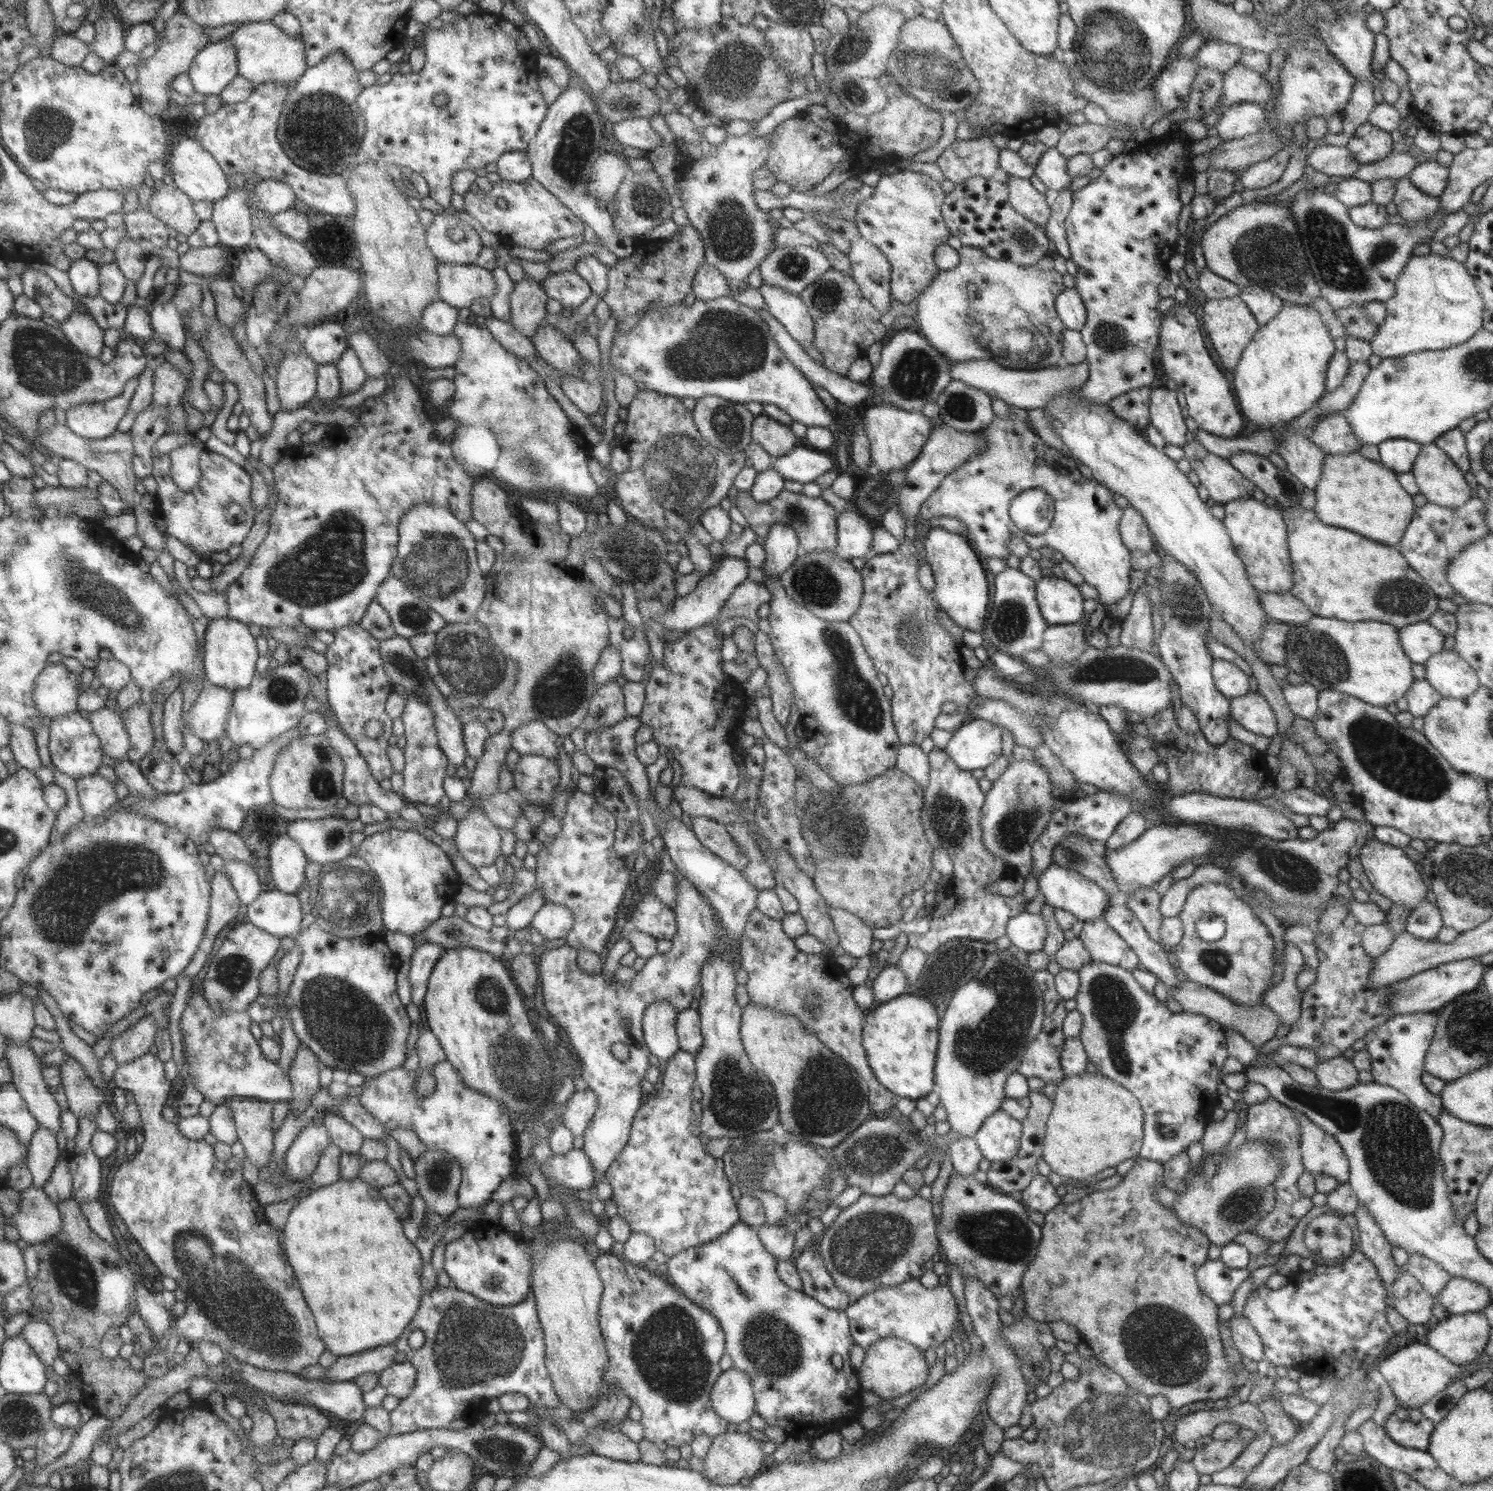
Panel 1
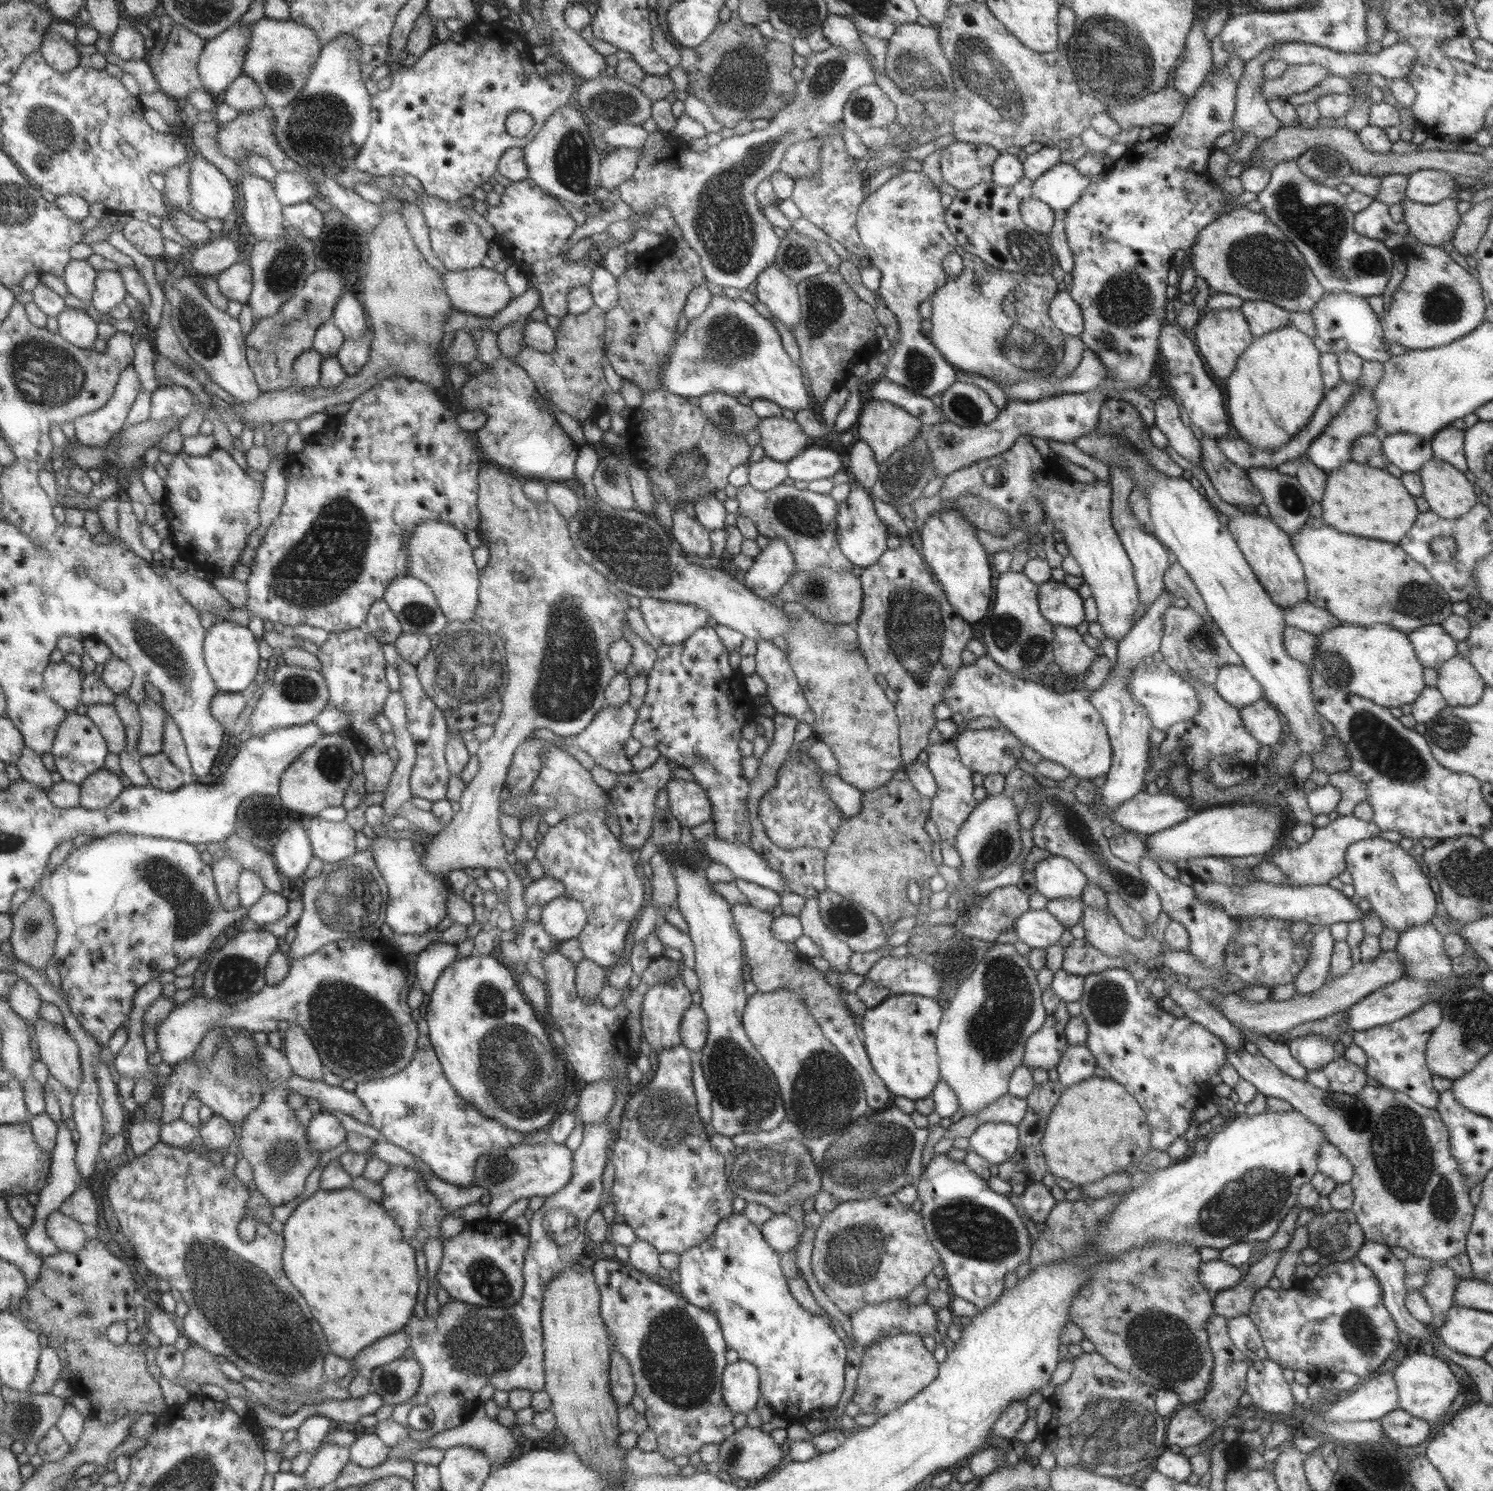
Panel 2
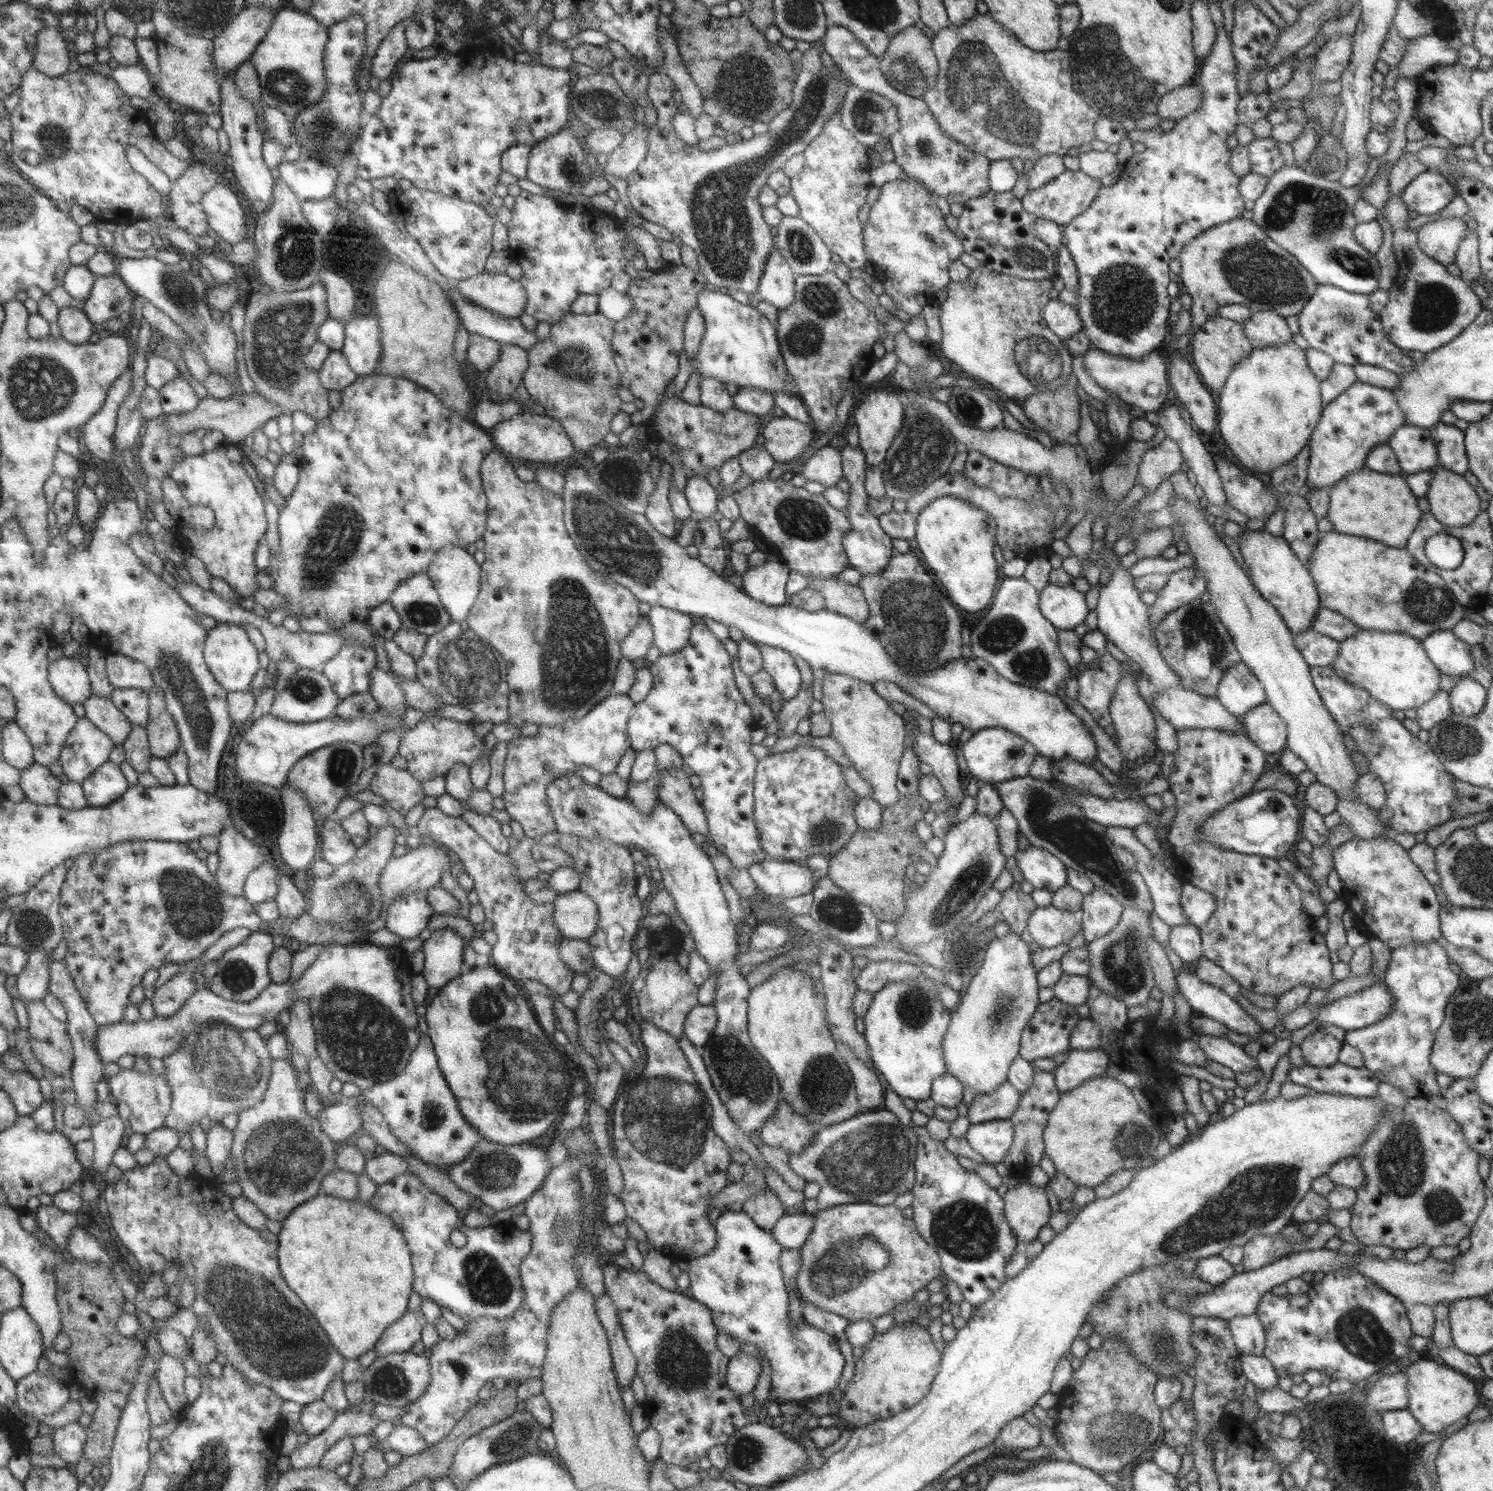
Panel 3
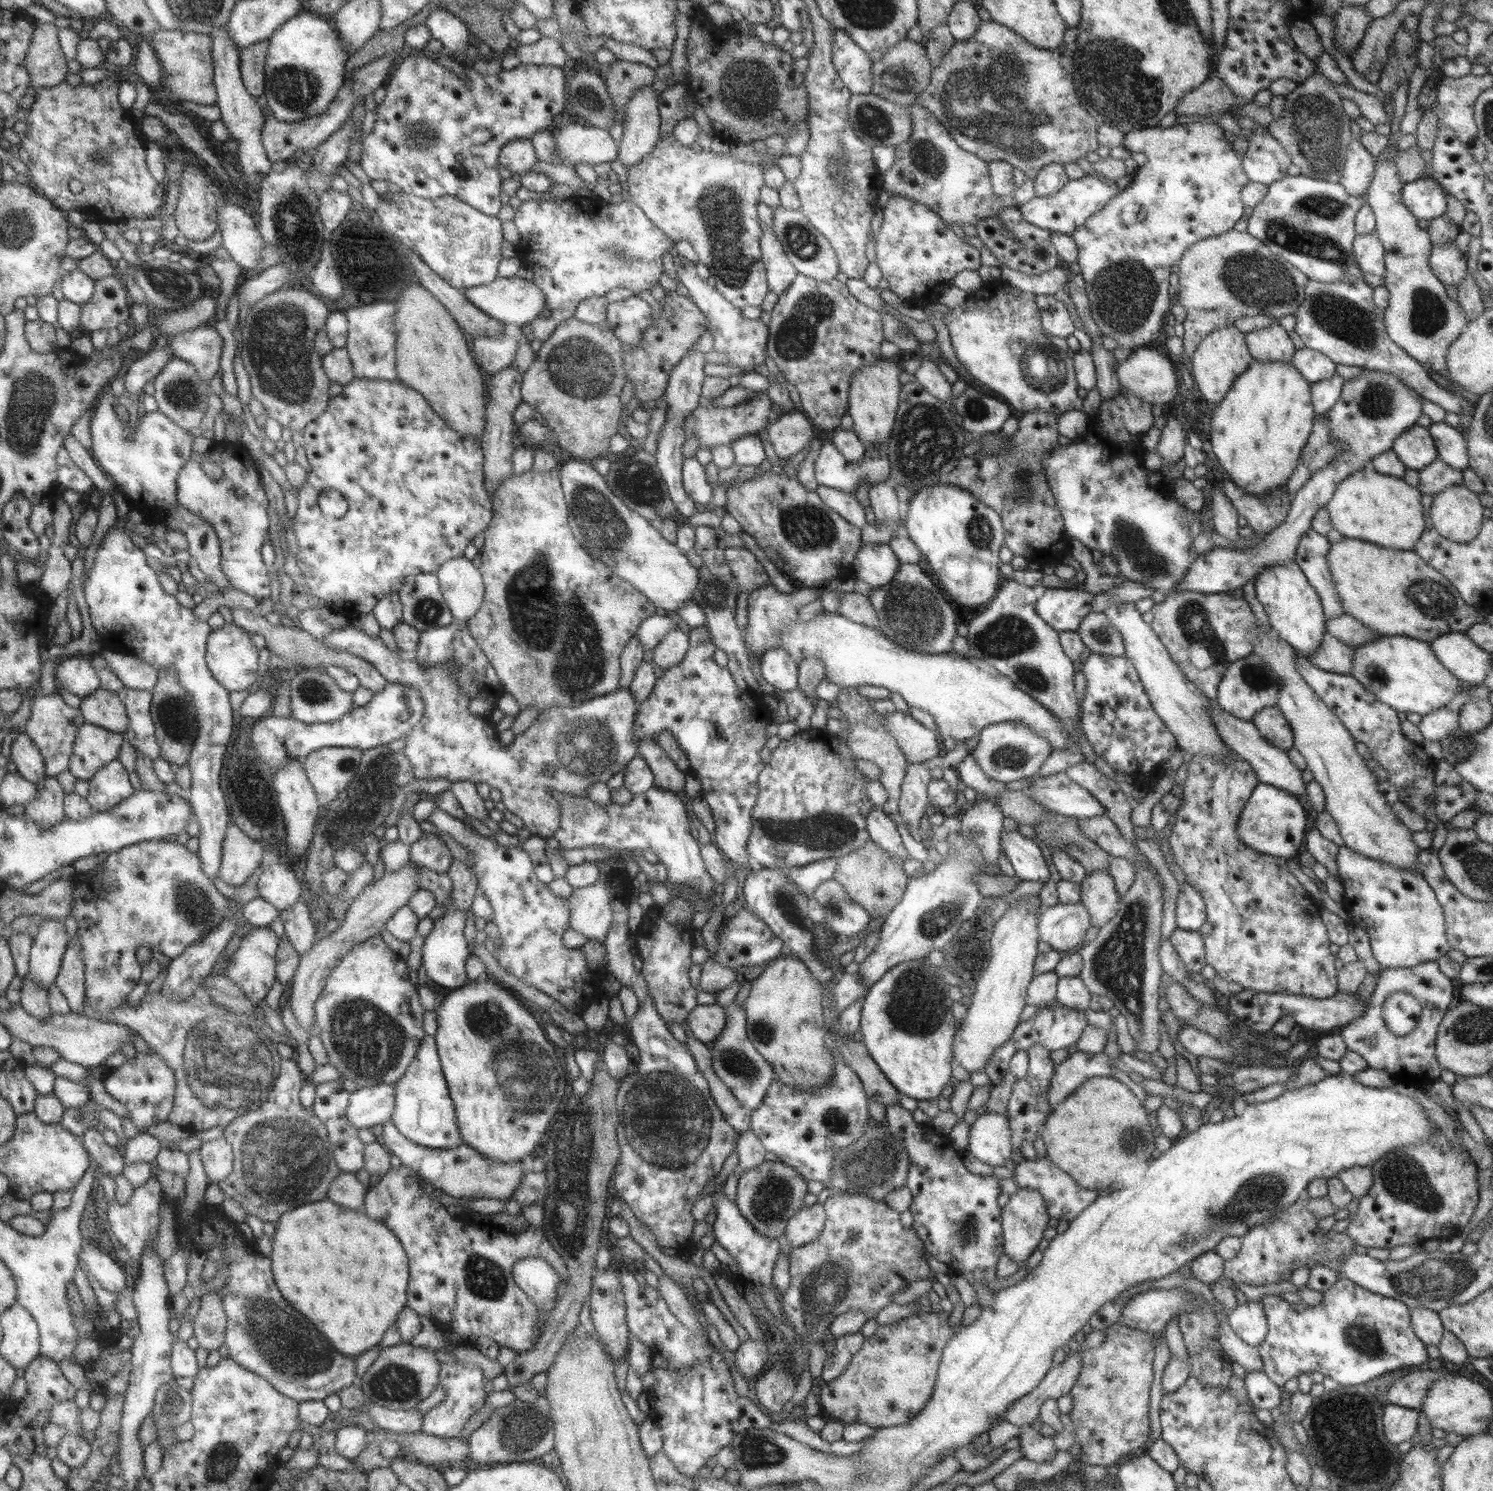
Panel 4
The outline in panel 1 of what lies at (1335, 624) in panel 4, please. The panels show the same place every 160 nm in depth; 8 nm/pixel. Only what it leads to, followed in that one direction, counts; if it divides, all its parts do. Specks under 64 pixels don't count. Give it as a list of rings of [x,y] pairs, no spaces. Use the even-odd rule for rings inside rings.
[[[1258,592],[1262,610],[1269,619],[1297,626],[1305,624],[1314,614],[1298,598],[1288,592]]]

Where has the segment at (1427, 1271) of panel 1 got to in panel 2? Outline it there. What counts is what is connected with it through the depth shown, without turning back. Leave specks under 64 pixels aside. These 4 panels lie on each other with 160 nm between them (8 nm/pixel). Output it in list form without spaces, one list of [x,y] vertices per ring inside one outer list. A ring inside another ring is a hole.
[[[1434,1264],[1429,1270],[1420,1294],[1434,1314],[1429,1326],[1438,1332],[1444,1323],[1445,1311],[1453,1304],[1456,1277],[1445,1264]]]

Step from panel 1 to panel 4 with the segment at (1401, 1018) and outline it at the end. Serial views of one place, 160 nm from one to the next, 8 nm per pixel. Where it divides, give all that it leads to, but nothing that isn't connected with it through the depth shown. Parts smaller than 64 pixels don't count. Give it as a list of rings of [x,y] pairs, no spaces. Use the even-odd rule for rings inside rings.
[[[1436,960],[1422,962],[1411,968],[1380,969],[1376,976],[1376,985],[1371,993],[1361,1016],[1348,1022],[1340,1031],[1348,1051],[1355,1052],[1365,1060],[1369,1068],[1388,1072],[1397,1081],[1419,1086],[1436,1080],[1441,1067],[1435,1058],[1434,1040],[1439,1023],[1453,1000],[1453,982],[1448,976],[1438,971]],[[1395,991],[1408,992],[1417,1002],[1422,1011],[1415,1028],[1405,1037],[1395,1036],[1382,1021],[1382,1002],[1388,994]]]

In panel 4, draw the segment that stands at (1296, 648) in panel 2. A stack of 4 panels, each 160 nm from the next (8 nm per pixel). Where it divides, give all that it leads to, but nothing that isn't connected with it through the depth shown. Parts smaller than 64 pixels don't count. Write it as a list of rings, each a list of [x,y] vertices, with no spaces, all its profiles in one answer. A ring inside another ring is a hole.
[[[1325,631],[1317,650],[1311,652],[1310,656],[1306,658],[1310,660],[1311,664],[1315,664],[1317,668],[1326,672],[1349,675],[1354,649]]]

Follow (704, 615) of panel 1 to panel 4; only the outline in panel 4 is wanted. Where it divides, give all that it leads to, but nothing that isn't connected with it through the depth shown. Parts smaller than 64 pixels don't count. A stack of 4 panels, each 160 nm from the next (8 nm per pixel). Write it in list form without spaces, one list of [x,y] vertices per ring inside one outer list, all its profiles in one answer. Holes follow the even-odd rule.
[[[678,627],[670,628],[669,632],[652,648],[652,660],[661,669],[671,669],[679,664],[688,649],[688,635]]]

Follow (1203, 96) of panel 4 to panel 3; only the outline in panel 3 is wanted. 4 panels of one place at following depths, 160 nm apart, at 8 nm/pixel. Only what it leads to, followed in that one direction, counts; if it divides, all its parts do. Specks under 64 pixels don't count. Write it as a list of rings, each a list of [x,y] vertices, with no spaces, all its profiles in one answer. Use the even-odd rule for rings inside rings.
[[[1194,82],[1166,92],[1156,103],[1156,114],[1174,121],[1197,110],[1202,103],[1202,90]]]

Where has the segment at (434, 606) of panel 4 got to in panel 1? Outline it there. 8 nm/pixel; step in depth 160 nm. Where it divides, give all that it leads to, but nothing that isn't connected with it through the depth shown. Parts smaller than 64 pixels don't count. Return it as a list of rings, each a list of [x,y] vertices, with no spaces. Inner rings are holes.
[[[390,574],[377,588],[374,599],[385,609],[395,634],[401,638],[436,633],[446,625],[441,615],[417,598],[405,582]]]

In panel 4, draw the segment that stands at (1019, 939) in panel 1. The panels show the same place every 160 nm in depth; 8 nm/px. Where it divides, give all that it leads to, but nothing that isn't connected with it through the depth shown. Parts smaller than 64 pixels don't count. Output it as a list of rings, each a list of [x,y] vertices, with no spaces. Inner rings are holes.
[[[1058,902],[1055,906],[1041,908],[1037,928],[1041,942],[1045,942],[1052,950],[1070,952],[1081,947],[1080,942],[1091,925],[1089,913],[1081,902]]]

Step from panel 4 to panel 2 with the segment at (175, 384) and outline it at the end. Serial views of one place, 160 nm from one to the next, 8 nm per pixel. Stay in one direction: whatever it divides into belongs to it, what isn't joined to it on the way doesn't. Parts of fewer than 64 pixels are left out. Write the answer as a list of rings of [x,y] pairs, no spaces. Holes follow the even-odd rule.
[[[160,386],[152,400],[151,419],[160,421],[171,417],[185,418],[193,406],[193,396],[190,389],[184,386]]]

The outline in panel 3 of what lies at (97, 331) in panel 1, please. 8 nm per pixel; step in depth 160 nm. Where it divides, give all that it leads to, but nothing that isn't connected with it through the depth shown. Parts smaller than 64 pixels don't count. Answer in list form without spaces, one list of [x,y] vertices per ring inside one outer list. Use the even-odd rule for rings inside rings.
[[[73,306],[61,308],[57,323],[62,331],[61,337],[68,342],[77,345],[89,343],[94,322],[83,308],[81,310]]]

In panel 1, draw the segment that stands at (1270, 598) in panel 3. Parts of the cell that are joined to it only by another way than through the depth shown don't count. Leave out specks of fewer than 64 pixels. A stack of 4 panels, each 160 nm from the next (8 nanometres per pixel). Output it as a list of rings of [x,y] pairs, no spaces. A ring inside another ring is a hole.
[[[1251,496],[1231,500],[1224,505],[1222,523],[1231,544],[1244,564],[1246,575],[1258,592],[1288,592],[1294,578],[1287,548],[1287,531],[1282,512]]]

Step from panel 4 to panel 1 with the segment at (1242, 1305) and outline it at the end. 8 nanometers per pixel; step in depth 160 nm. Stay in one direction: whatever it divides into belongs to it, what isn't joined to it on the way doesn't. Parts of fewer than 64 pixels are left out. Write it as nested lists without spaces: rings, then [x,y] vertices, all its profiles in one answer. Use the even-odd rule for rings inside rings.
[[[1234,1314],[1227,1323],[1233,1344],[1242,1356],[1255,1362],[1265,1358],[1261,1339],[1244,1315]]]

